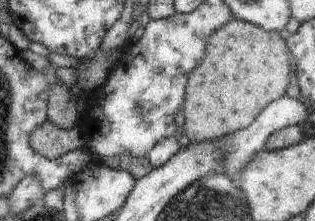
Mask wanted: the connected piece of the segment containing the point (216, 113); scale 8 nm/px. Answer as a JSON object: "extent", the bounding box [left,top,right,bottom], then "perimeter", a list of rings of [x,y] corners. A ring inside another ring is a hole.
{"extent":[182,18,291,143],"perimeter":[[[236,18],[216,29],[208,38],[202,62],[188,74],[182,106],[185,116],[183,134],[191,143],[200,143],[217,140],[250,126],[268,104],[286,95],[291,74],[289,56],[287,42],[279,32],[267,31]]]}

